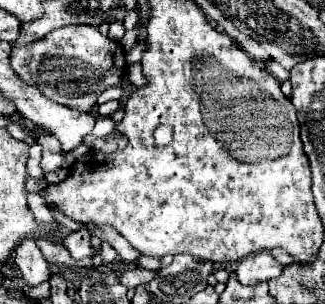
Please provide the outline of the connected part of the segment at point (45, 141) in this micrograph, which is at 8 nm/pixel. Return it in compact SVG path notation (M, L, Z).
M38 134L38 144L42 146L42 170L50 172L62 168L62 164L72 164L82 152L74 150L70 154L62 154L60 142L52 134Z

